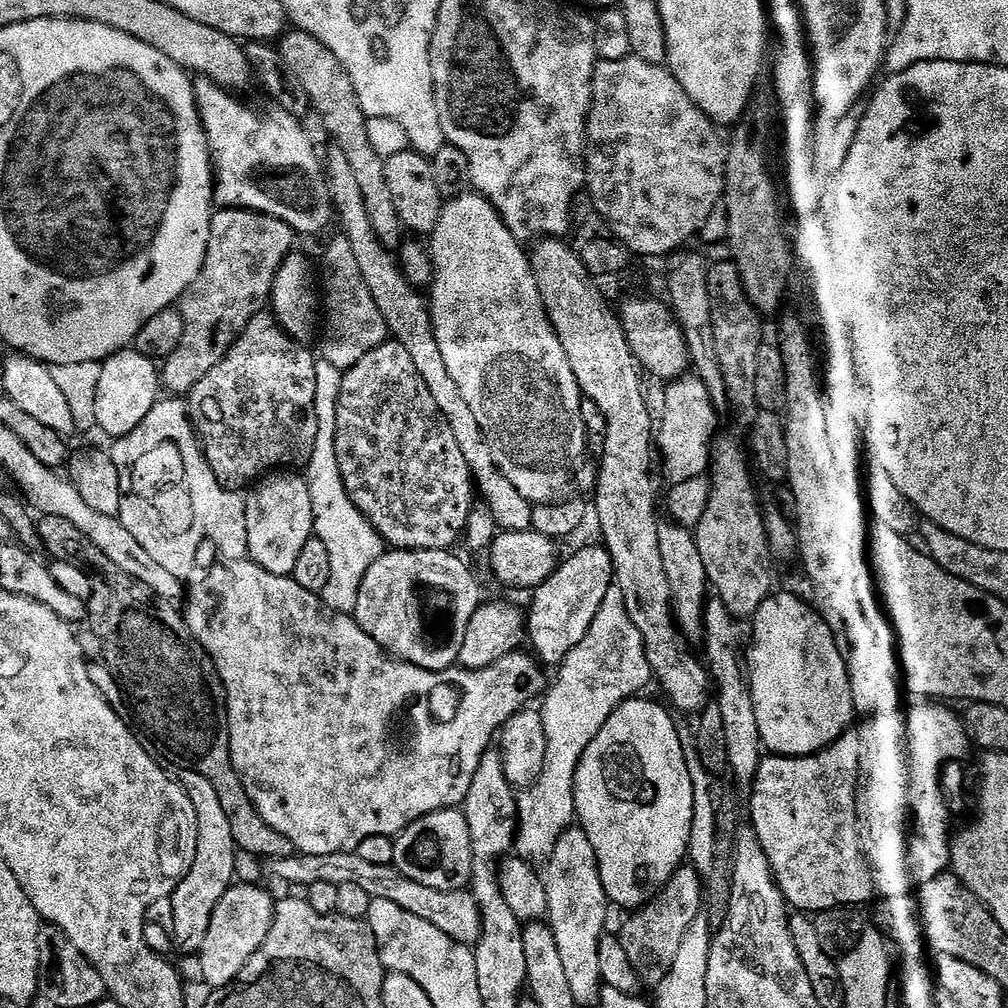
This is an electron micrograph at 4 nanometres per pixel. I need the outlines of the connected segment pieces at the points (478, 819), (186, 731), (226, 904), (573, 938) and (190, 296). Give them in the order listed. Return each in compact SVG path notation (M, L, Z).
M490 750L482 758L478 766L478 774L474 774L474 782L470 782L470 794L466 794L462 811L470 826L470 842L473 857L496 856L504 858L513 851L516 843L518 817L516 802L518 796L504 773L504 757L499 751Z
M115 570L109 573L104 580L104 589L101 592L99 589L98 592L101 600L93 598L87 601L86 620L87 623L92 623L89 625L91 631L96 633L98 642L102 642L104 647L102 659L112 667L116 688L124 699L121 704L118 704L120 717L128 721L129 728L165 765L177 764L177 769L202 774L202 778L206 778L210 786L218 790L222 810L226 810L230 831L234 833L234 842L241 853L249 852L252 856L265 856L269 862L289 860L294 855L290 838L278 834L278 830L271 828L262 818L262 814L258 814L254 802L246 794L244 783L234 770L230 758L226 708L218 695L210 661L188 629L187 619L183 615L179 616L172 609L175 607L171 603L158 603L145 584L130 580Z
M234 884L215 907L198 959L205 982L211 989L224 988L236 980L246 962L258 951L273 924L275 899L264 889L252 884Z
M573 826L560 835L543 869L542 879L548 903L546 924L552 929L554 942L558 942L559 956L565 962L594 962L600 954L600 942L606 935L610 905L602 886L594 846L590 846L590 838L586 838L583 828Z
M225 208L217 211L210 226L210 242L206 258L198 278L184 291L178 304L178 311L185 322L185 332L177 349L163 361L162 384L173 397L184 398L192 391L230 350L230 346L240 337L244 327L269 303L274 286L274 278L288 253L293 251L292 244L298 240L286 222L261 212L250 212L246 208Z

